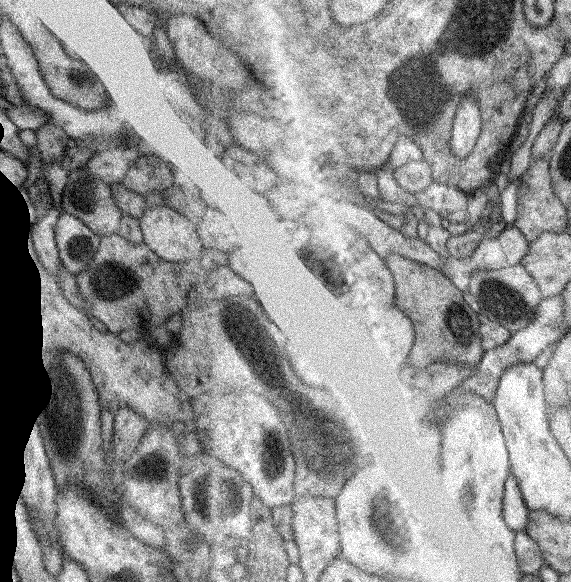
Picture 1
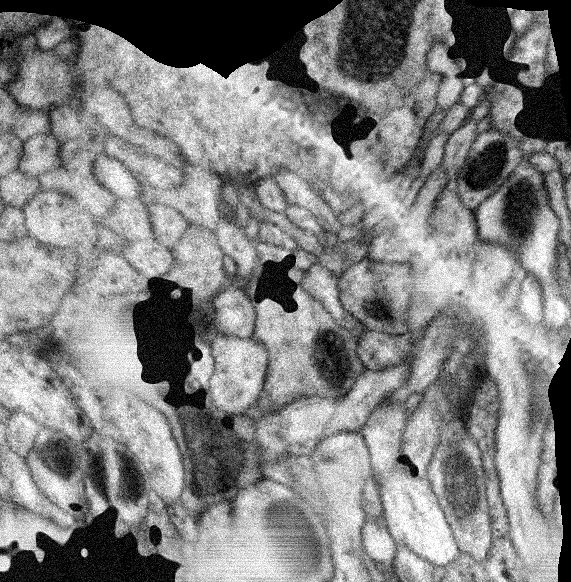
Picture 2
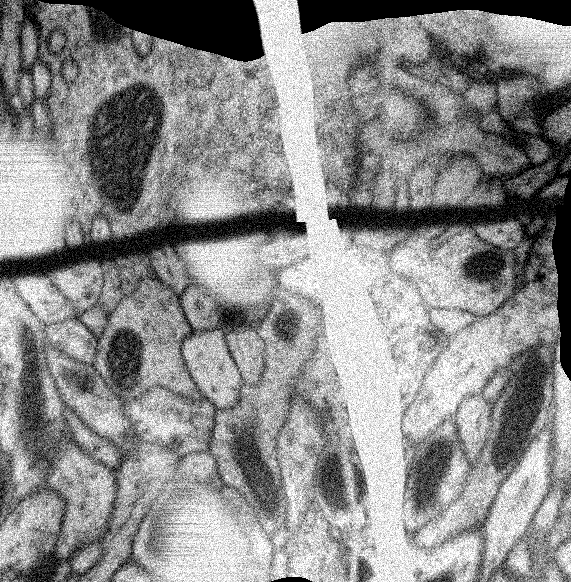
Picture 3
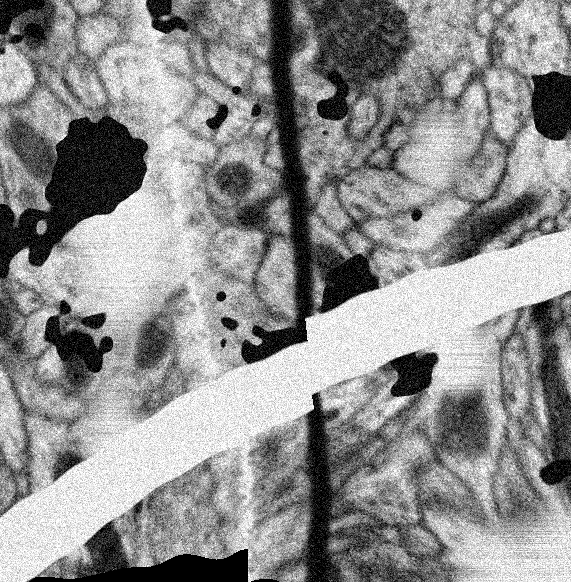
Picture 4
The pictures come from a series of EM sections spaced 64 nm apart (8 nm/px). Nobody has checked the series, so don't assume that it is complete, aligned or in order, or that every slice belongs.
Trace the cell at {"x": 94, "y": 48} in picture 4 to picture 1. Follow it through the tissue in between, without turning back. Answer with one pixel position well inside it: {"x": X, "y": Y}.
{"x": 126, "y": 202}

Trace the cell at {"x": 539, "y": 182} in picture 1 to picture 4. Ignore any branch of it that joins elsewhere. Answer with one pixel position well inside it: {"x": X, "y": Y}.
{"x": 474, "y": 182}

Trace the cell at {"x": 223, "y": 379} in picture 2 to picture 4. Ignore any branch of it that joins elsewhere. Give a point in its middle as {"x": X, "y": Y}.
{"x": 288, "y": 284}

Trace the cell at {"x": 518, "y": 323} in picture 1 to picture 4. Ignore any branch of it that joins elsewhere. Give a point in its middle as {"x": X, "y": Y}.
{"x": 374, "y": 191}

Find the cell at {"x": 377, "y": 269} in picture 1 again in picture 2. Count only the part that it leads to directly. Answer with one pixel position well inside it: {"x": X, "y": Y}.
{"x": 234, "y": 317}

